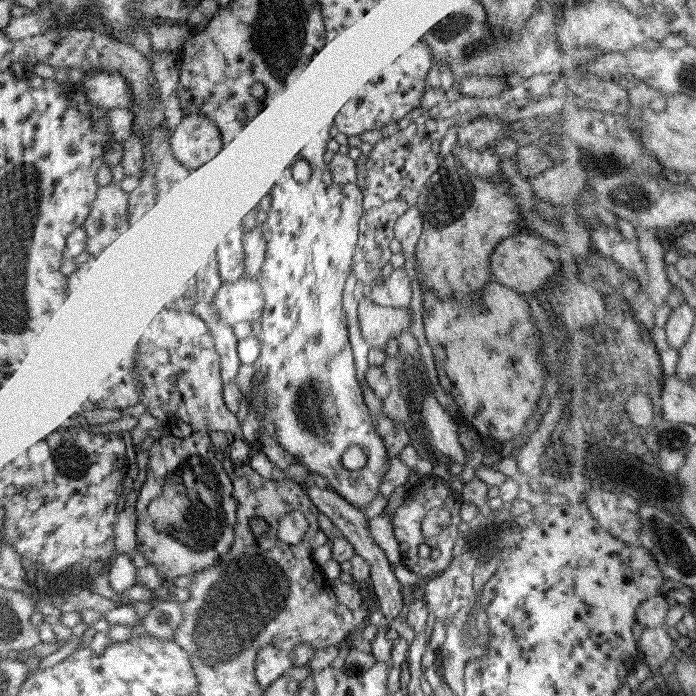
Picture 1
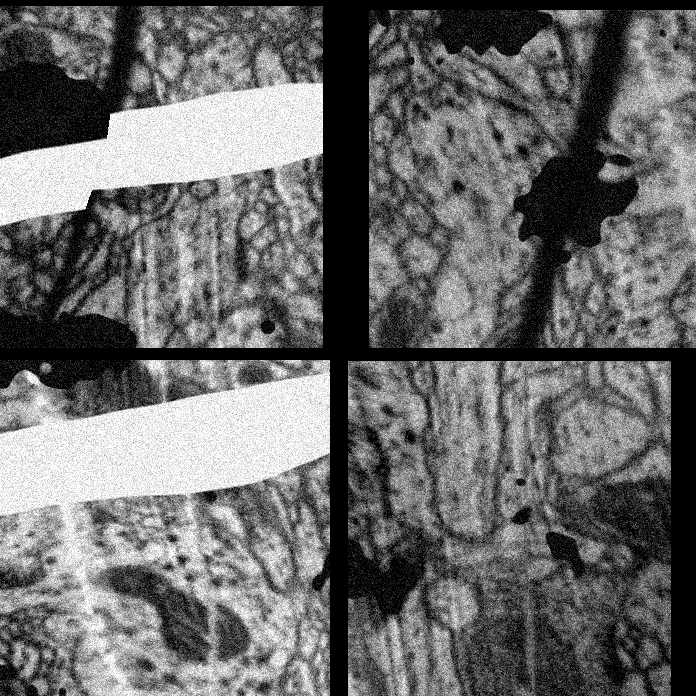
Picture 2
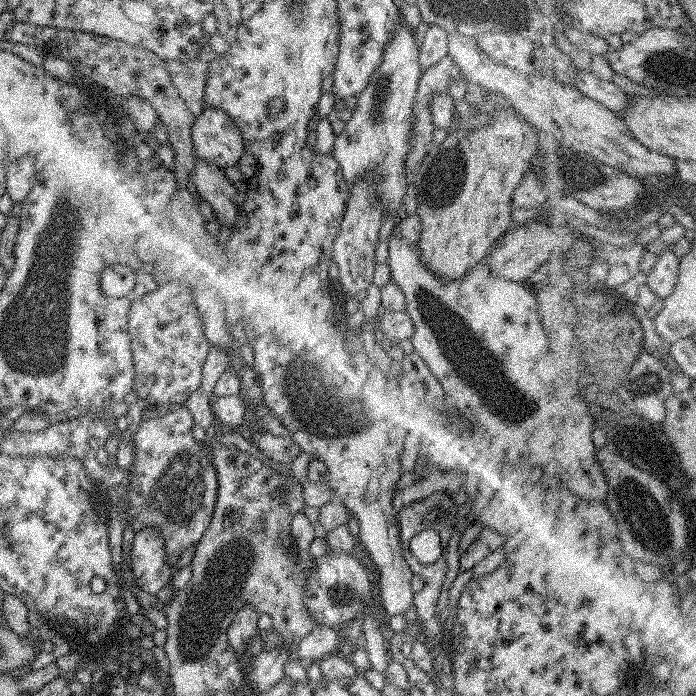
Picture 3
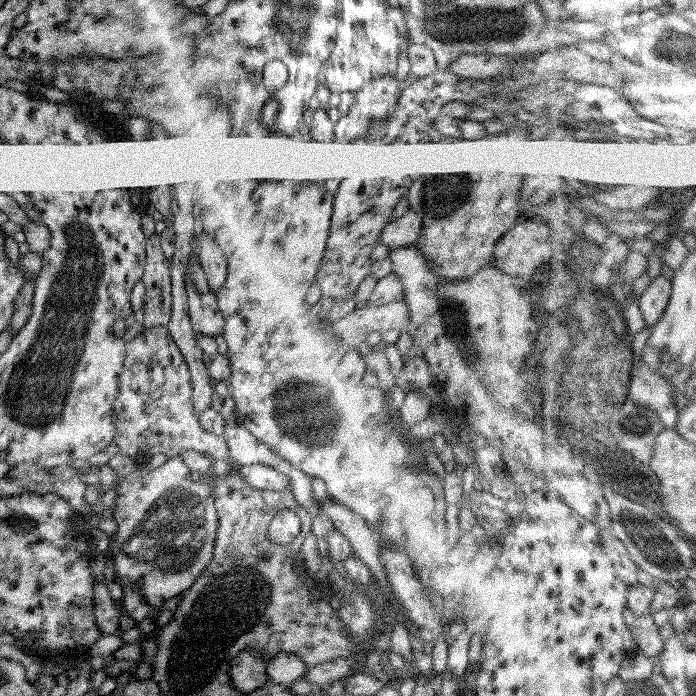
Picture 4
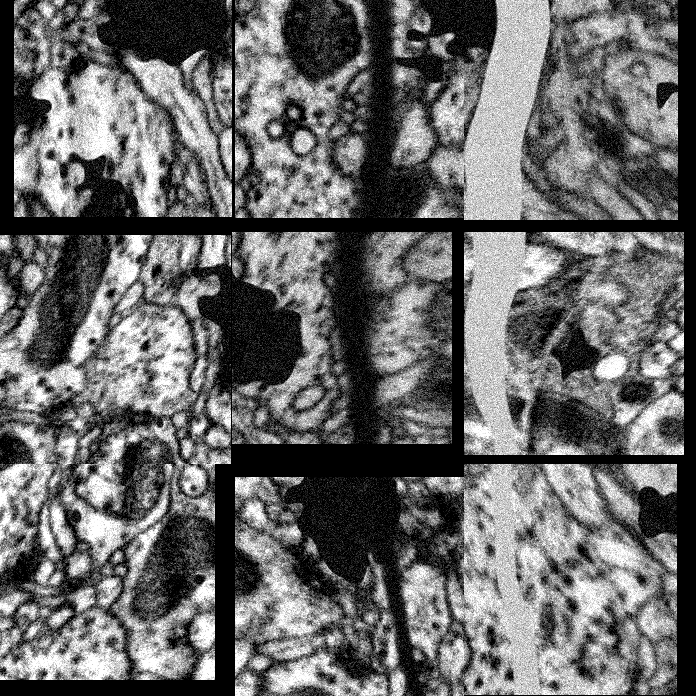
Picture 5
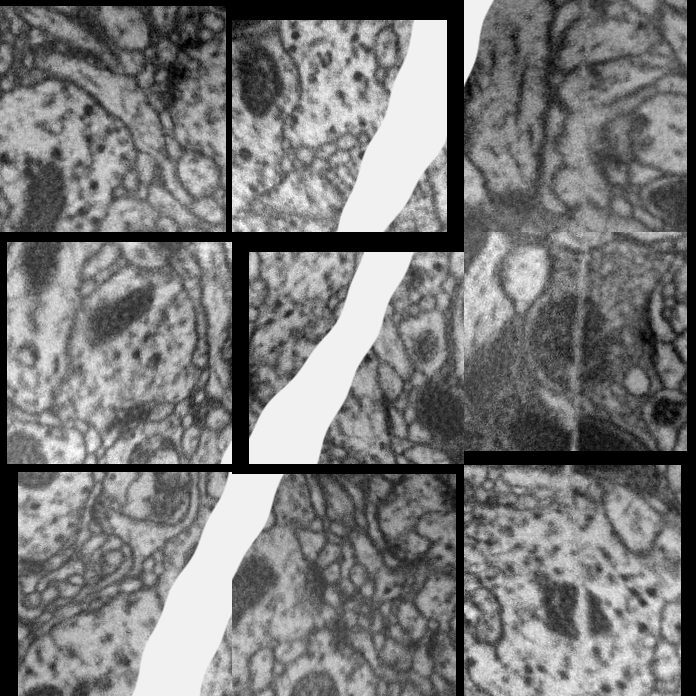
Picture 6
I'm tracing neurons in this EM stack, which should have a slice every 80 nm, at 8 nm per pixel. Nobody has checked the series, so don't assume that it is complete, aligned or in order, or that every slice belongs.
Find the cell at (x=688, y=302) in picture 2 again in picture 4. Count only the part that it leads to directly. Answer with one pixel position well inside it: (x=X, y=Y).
(x=359, y=323)

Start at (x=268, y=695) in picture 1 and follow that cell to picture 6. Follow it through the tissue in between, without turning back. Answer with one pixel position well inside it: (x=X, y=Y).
(x=110, y=663)

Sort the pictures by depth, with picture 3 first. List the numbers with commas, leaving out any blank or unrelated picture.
3, 4, 1, 5, 6, 2

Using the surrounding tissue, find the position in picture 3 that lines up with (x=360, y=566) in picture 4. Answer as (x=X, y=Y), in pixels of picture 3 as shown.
(x=344, y=545)

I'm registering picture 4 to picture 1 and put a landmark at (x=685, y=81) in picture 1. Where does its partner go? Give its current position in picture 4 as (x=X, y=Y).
(x=669, y=55)

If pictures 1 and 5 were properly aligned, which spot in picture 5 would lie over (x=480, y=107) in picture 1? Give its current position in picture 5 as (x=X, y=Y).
(x=462, y=72)

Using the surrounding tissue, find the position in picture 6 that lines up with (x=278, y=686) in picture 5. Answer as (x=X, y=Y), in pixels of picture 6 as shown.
(x=293, y=686)

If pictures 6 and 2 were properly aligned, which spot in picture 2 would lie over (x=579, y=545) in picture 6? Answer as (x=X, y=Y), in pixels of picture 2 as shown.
(x=207, y=565)

